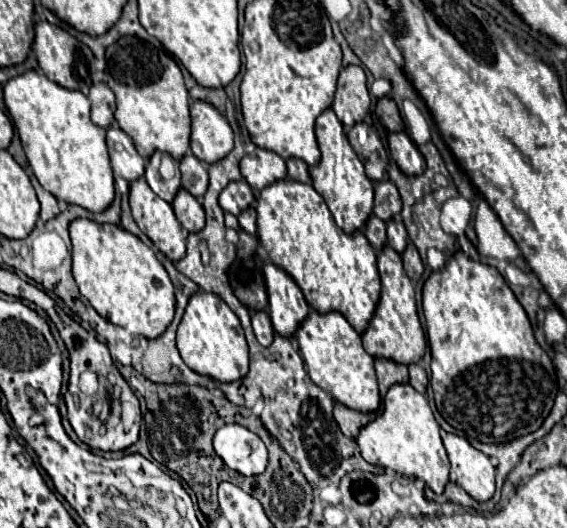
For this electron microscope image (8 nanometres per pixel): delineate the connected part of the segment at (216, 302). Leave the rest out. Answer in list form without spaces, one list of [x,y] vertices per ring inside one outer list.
[[[197,291],[191,295],[183,319],[177,329],[177,349],[183,361],[197,373],[209,375],[215,381],[231,383],[241,379],[249,369],[247,341],[237,315],[215,293]]]

